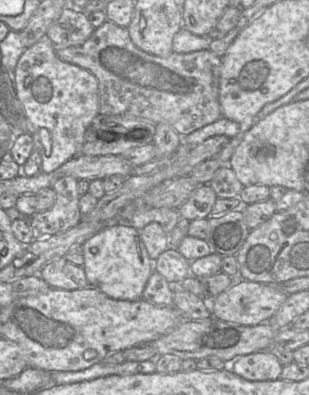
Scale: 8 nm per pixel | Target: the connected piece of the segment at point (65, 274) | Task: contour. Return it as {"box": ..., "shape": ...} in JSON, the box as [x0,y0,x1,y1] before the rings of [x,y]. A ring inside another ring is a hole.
{"box":[39,257,88,290],"shape":[[[63,257],[44,265],[39,275],[54,289],[75,290],[88,286],[83,267],[74,265]]]}

